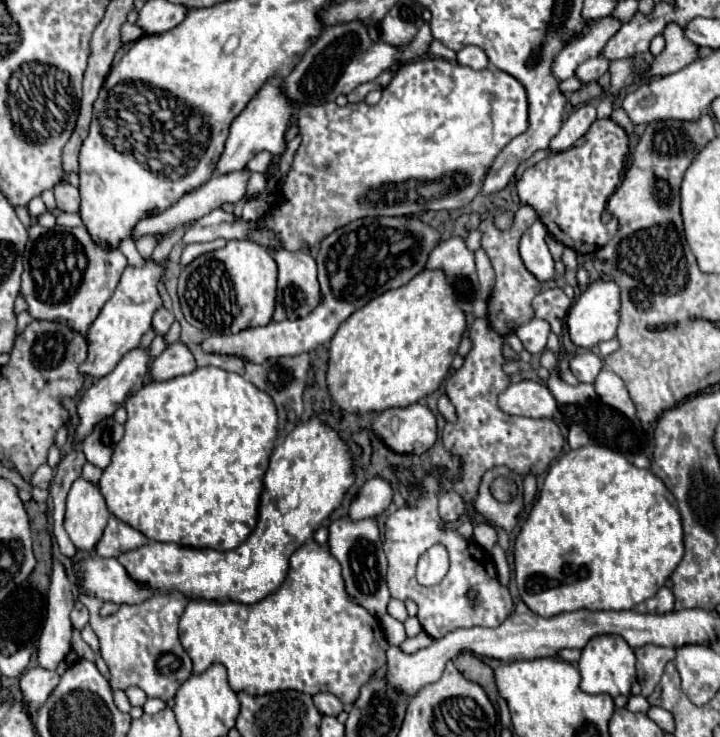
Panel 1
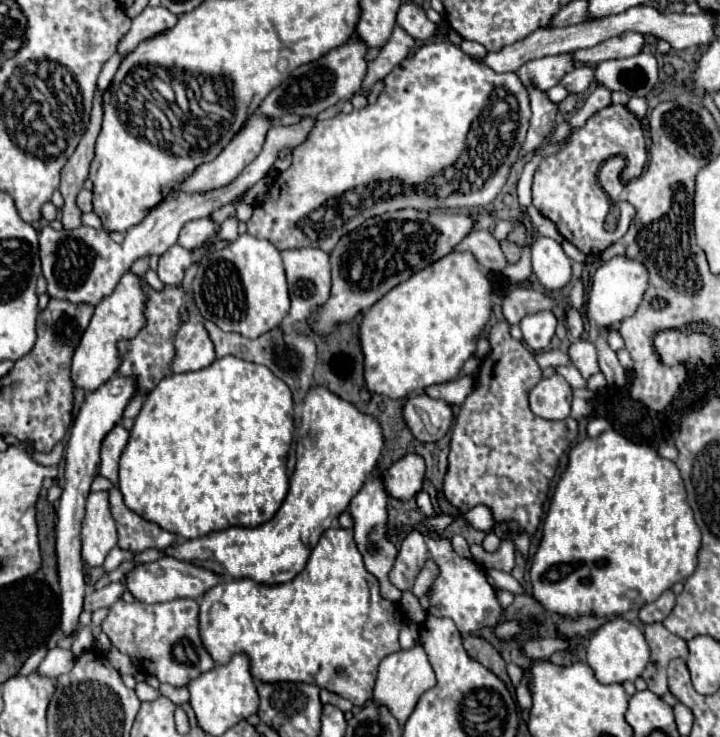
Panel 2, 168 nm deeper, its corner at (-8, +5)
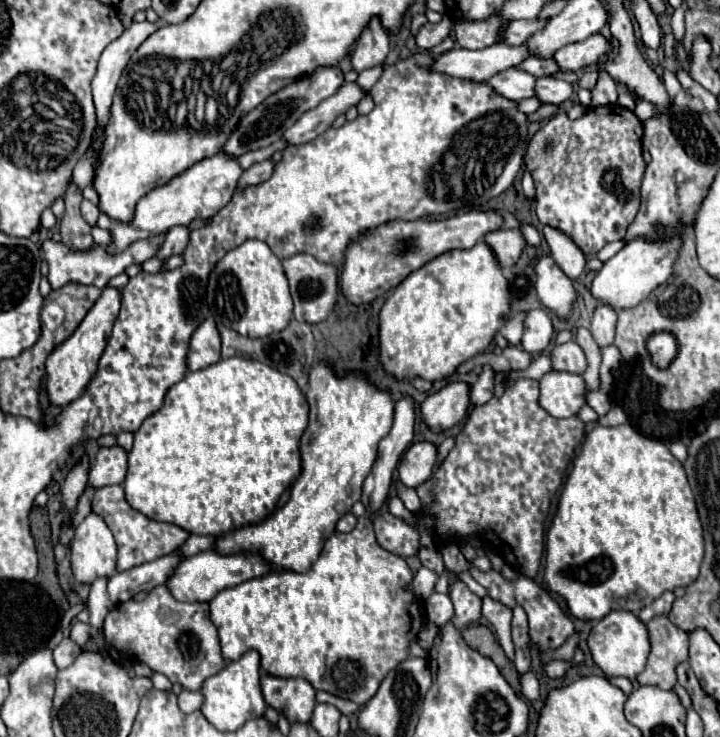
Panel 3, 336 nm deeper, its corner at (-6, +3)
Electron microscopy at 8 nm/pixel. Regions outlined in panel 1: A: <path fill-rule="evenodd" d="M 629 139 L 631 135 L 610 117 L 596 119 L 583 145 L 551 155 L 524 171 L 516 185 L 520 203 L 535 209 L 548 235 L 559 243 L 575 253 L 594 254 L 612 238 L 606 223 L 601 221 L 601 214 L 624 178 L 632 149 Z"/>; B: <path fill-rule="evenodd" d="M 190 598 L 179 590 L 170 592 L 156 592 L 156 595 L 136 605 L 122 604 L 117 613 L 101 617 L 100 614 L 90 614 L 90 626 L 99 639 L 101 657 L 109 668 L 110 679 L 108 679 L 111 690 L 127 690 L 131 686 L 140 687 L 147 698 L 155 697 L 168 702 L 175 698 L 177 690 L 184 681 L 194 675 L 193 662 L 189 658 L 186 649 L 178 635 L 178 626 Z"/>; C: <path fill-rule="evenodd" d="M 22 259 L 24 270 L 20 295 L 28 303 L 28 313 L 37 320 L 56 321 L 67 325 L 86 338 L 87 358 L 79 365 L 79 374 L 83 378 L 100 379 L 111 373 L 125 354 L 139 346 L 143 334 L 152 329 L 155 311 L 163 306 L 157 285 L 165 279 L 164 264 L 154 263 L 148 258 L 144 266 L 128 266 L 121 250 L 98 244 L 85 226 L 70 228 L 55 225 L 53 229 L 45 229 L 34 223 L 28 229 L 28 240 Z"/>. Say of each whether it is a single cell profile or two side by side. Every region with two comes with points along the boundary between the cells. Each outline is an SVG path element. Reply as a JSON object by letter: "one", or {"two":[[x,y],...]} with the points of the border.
{"A":"one","B":"one","C":{"two":[[127,265],[121,272],[112,295],[99,309],[98,314],[90,323],[85,336]]}}

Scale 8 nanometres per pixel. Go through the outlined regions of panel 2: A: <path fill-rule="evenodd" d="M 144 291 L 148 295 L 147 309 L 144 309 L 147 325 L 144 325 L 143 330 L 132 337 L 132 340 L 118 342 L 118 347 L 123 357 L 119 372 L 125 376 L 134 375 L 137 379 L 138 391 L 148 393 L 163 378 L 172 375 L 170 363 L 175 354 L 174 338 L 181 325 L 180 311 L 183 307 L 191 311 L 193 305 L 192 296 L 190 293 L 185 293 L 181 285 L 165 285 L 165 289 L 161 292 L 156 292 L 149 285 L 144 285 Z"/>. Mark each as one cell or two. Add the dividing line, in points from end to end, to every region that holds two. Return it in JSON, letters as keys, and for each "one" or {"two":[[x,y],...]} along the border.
{"A":"one"}

